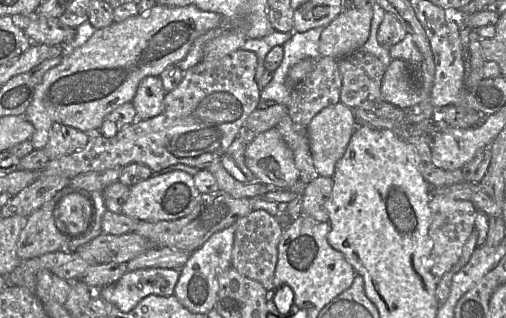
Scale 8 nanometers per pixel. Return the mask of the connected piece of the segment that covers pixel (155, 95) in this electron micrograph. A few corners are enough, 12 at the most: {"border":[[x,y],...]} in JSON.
{"border":[[159,76],[141,80],[132,100],[137,119],[159,115],[166,91]]}

